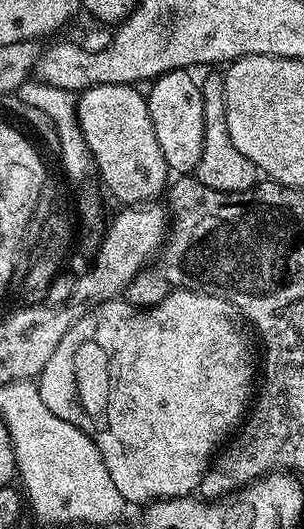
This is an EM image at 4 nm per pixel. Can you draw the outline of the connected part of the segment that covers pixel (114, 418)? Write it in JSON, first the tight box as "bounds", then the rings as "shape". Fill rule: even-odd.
{"bounds":[36,289,256,503],"shape":[[[175,289],[160,304],[149,307],[131,305],[125,299],[105,301],[103,305],[90,309],[88,315],[72,323],[72,327],[68,327],[68,335],[60,339],[56,351],[52,351],[52,359],[48,359],[44,371],[36,378],[38,394],[40,399],[44,399],[44,407],[52,411],[52,415],[80,427],[80,431],[84,431],[84,435],[88,435],[88,439],[96,443],[104,459],[104,467],[108,467],[108,475],[112,475],[112,483],[116,483],[116,491],[120,491],[123,502],[149,503],[166,501],[169,497],[189,497],[202,482],[202,476],[210,468],[212,458],[219,452],[220,446],[243,420],[256,389],[256,357],[254,361],[254,349],[250,346],[250,337],[245,328],[247,326],[238,310],[226,298],[192,289]]]}

